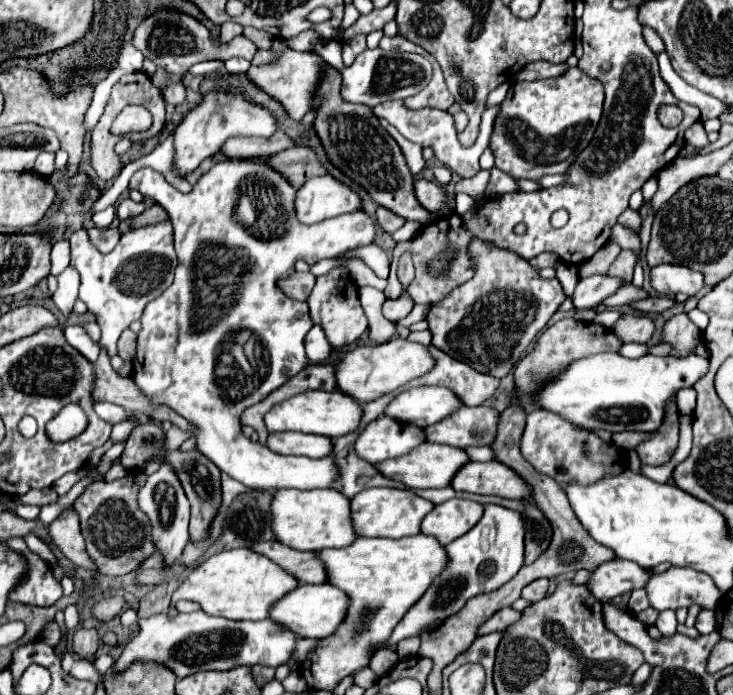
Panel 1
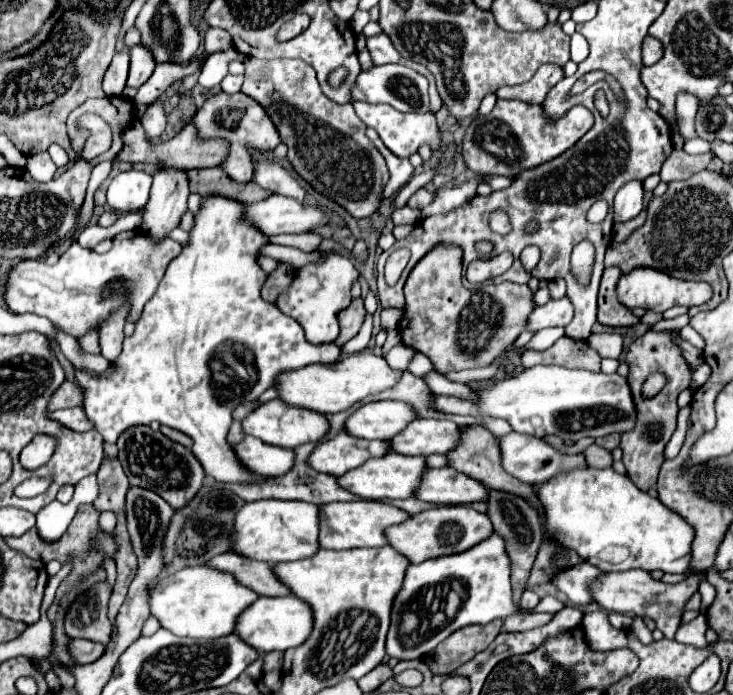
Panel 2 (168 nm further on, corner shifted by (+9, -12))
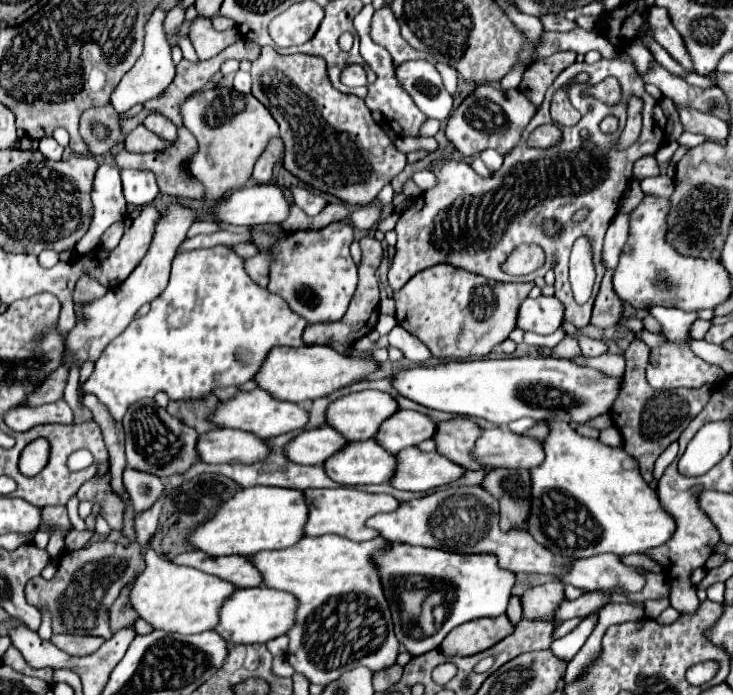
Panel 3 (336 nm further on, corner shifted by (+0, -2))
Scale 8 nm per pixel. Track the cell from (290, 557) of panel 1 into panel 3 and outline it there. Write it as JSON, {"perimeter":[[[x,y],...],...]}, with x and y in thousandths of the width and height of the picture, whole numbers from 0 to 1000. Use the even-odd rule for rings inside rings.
{"perimeter":[[[267,791],[267,794],[254,794],[254,797],[240,800],[237,809],[251,812],[251,814],[265,814],[265,817],[284,823],[284,826],[295,826],[295,829],[317,837],[325,846],[344,846],[344,843],[360,840],[360,829],[336,800],[292,803],[286,797],[273,797]]]}

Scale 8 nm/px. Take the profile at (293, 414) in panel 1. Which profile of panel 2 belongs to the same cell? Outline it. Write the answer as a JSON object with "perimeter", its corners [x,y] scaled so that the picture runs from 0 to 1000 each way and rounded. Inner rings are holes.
{"perimeter":[[[367,576],[362,581],[353,581],[342,596],[337,596],[337,601],[332,601],[329,613],[334,624],[348,627],[362,639],[381,642],[381,645],[405,645],[419,636],[438,636],[443,622],[449,619],[449,610],[441,596],[427,590],[413,590],[405,584],[392,584],[383,581],[381,576]]]}

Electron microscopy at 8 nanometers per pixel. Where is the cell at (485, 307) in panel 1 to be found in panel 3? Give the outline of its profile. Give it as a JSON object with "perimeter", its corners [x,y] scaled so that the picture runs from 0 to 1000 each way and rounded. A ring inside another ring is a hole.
{"perimeter":[[[595,380],[570,391],[551,414],[538,420],[540,460],[551,475],[573,486],[595,515],[655,515],[668,509],[704,472],[707,443],[726,412],[729,406],[677,406],[617,380]]]}

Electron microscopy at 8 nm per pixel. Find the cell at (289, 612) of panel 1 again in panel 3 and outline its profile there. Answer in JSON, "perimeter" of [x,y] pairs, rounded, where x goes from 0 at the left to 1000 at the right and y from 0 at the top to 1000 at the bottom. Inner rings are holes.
{"perimeter":[[[366,843],[327,846],[322,855],[317,855],[317,860],[311,860],[311,866],[306,866],[306,878],[300,878],[300,901],[295,901],[295,909],[314,927],[360,927],[387,915],[404,898],[404,878],[407,863],[393,852]]]}

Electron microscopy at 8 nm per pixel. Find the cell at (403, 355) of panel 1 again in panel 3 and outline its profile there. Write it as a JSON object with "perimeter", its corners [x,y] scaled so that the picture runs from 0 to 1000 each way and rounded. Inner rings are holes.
{"perimeter":[[[412,498],[412,501],[371,501],[366,509],[366,521],[355,529],[355,538],[347,544],[352,555],[363,564],[368,564],[379,576],[393,576],[393,578],[426,578],[431,573],[450,570],[483,550],[497,547],[502,538],[516,532],[516,521],[502,512],[469,512],[461,509],[450,498]]]}

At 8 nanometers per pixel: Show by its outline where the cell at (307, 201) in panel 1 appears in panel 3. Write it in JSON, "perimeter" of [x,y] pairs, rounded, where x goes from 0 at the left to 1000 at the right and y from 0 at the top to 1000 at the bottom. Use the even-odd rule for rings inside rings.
{"perimeter":[[[366,262],[355,268],[333,268],[322,273],[311,288],[300,291],[292,311],[311,322],[382,322],[396,308],[396,291],[382,268]]]}

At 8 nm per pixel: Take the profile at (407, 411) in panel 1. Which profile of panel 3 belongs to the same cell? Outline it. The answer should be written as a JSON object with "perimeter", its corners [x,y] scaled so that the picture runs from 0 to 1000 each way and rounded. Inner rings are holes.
{"perimeter":[[[497,561],[467,570],[447,584],[445,604],[477,636],[510,630],[518,613],[546,590],[538,570],[518,561]]]}

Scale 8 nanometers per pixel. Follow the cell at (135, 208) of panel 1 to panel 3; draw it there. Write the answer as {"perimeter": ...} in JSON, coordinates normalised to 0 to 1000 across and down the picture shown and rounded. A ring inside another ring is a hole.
{"perimeter":[[[139,236],[128,256],[128,273],[126,273],[126,291],[128,291],[128,311],[120,334],[115,342],[104,351],[104,363],[115,365],[120,360],[128,360],[136,348],[136,340],[142,331],[169,317],[172,308],[172,288],[166,282],[166,265],[164,265],[164,245],[158,239]]]}

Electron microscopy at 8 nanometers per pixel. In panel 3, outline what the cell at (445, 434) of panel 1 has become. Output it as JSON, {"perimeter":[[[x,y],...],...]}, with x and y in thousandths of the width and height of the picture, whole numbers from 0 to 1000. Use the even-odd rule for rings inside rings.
{"perimeter":[[[543,590],[524,613],[518,613],[513,633],[535,653],[557,642],[570,642],[578,633],[592,630],[598,619],[598,607],[581,596],[565,590]]]}

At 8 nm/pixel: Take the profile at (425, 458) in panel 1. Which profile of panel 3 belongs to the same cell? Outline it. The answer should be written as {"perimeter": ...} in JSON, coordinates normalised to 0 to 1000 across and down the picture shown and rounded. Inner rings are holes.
{"perimeter":[[[510,630],[480,636],[464,653],[447,659],[442,668],[447,685],[469,699],[524,696],[532,694],[543,676],[543,656],[524,647]]]}

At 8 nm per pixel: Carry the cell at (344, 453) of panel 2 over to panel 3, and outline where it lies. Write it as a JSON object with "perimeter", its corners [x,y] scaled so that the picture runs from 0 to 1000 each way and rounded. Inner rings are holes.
{"perimeter":[[[453,613],[417,619],[390,642],[390,653],[404,668],[442,668],[450,656],[475,642],[475,633]]]}

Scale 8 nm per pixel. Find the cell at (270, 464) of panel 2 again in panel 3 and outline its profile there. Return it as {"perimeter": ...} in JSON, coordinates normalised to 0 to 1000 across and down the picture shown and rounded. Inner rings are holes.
{"perimeter":[[[306,616],[270,627],[270,653],[273,665],[281,668],[347,668],[366,659],[368,642],[344,622]]]}

